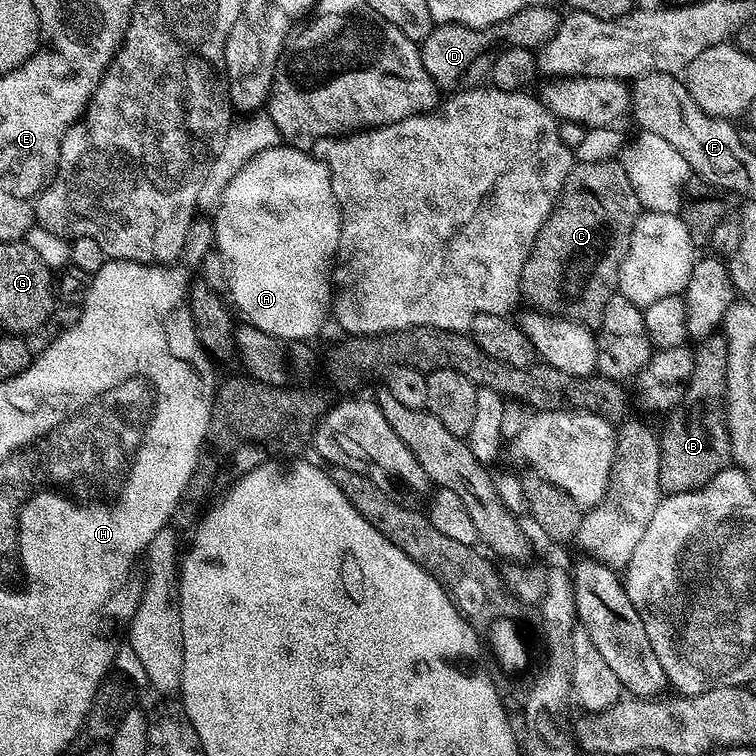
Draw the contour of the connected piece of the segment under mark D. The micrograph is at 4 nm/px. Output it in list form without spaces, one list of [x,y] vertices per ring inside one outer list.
[[[533,2],[528,8],[518,10],[517,13],[505,20],[487,25],[485,28],[467,28],[464,24],[436,24],[431,34],[420,44],[420,57],[437,89],[456,88],[452,90],[463,90],[469,86],[479,85],[483,81],[480,79],[489,75],[496,54],[503,51],[508,45],[539,45],[545,40],[549,40],[556,32],[561,19],[561,13],[556,13],[550,5]]]

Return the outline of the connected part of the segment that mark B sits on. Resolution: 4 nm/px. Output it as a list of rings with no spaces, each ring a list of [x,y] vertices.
[[[713,334],[694,348],[694,374],[682,403],[667,417],[664,433],[659,433],[660,487],[665,493],[695,492],[709,484],[732,460],[728,425],[722,419],[726,408],[724,383],[728,347],[723,335]]]

